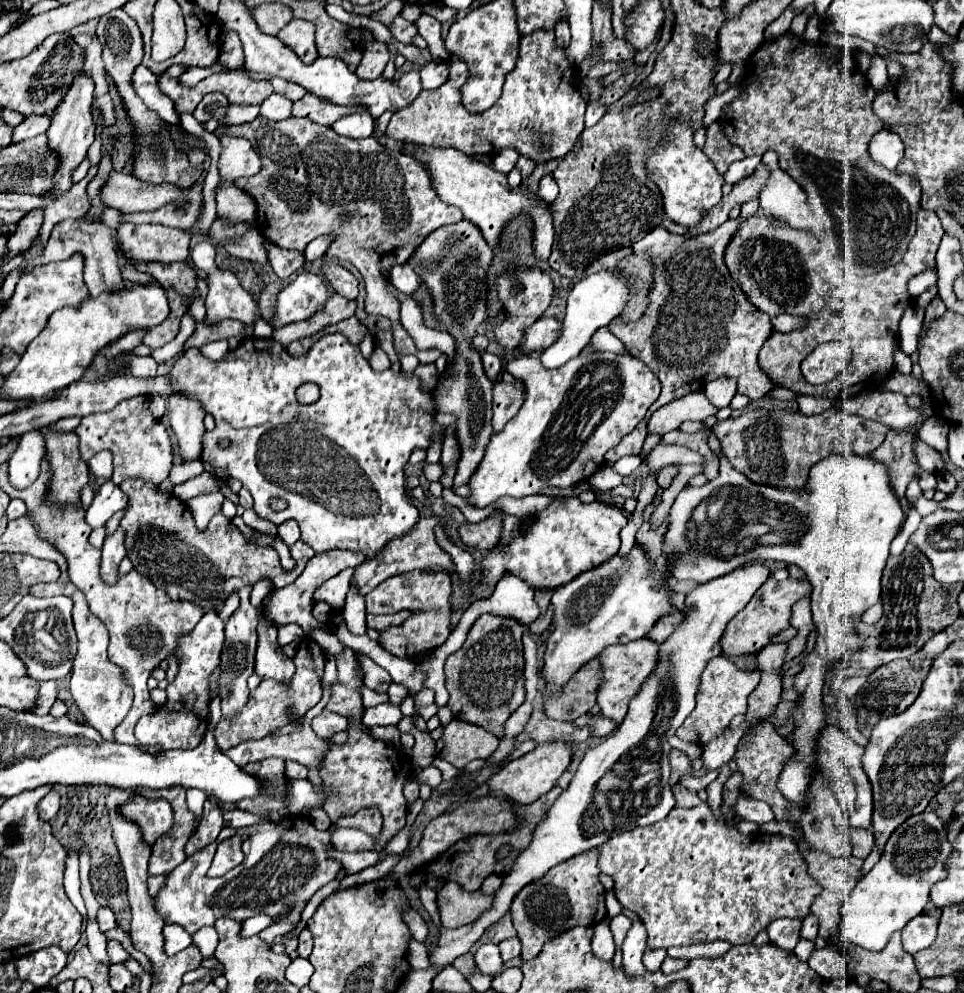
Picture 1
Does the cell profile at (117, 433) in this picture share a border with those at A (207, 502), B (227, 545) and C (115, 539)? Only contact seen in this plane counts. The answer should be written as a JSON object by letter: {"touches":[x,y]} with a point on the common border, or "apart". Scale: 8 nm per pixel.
{"A":"apart","B":{"touches":[140,478]},"C":"apart"}

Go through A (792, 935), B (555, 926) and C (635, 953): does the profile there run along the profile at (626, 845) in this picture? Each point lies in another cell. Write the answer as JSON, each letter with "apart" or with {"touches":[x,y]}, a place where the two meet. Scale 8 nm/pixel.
{"A":{"touches":[785,917]},"B":{"touches":[596,861]},"C":{"touches":[645,929]}}

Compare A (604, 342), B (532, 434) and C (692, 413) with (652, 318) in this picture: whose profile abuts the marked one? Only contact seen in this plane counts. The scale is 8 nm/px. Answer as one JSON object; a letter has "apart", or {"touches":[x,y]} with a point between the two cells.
{"A":{"touches":[618,338]},"B":{"touches":[655,375]},"C":{"touches":[676,399]}}

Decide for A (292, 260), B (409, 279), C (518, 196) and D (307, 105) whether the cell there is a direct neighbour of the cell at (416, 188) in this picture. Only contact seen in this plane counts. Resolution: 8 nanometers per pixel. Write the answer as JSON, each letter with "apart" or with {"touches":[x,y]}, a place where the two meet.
{"A":{"touches":[283,247]},"B":{"touches":[390,271]},"C":{"touches":[434,189]},"D":{"touches":[311,120]}}

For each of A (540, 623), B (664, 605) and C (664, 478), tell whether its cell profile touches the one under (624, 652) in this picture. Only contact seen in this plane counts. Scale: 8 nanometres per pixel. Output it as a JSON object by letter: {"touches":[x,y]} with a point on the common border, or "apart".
{"A":"apart","B":{"touches":[618,643]},"C":"apart"}

